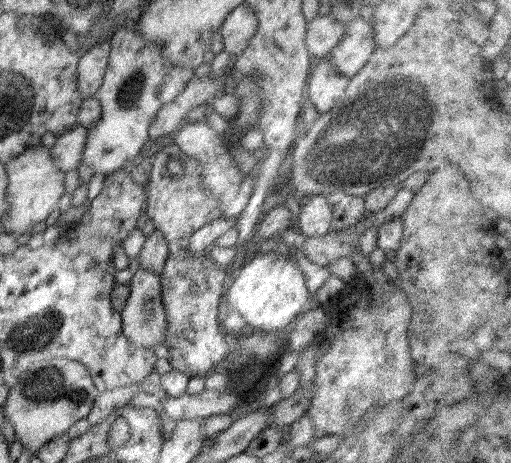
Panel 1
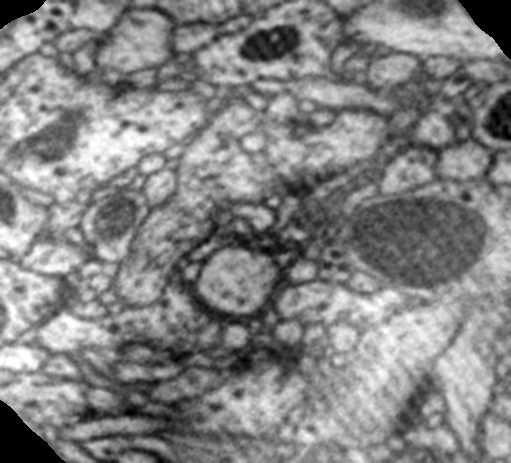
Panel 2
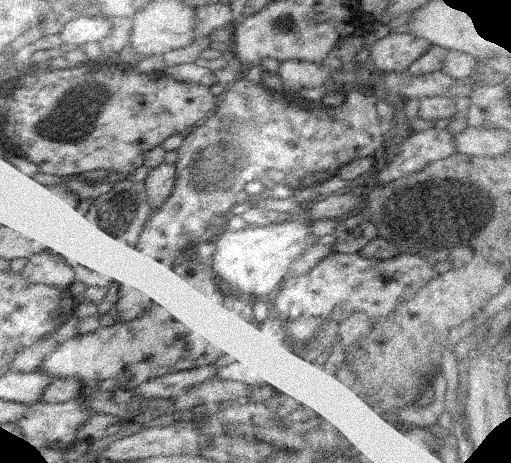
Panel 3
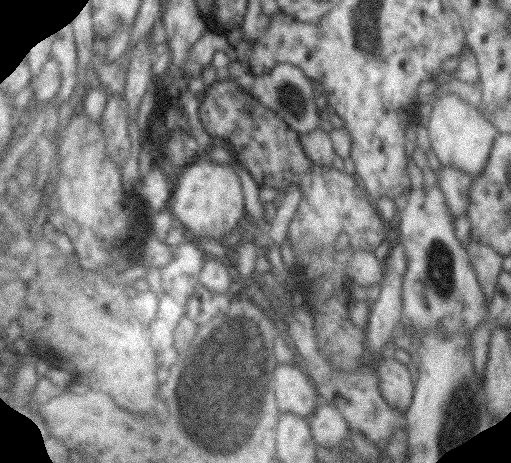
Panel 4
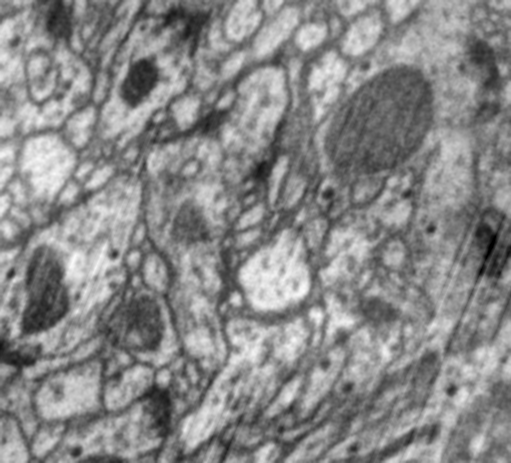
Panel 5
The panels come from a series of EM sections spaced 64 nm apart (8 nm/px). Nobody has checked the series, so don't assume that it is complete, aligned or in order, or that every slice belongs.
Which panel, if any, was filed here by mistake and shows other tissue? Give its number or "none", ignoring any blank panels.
none

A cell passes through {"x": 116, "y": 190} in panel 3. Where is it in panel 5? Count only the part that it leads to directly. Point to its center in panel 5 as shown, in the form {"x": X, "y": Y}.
{"x": 147, "y": 331}

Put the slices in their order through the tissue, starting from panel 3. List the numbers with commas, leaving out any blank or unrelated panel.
3, 5, 2, 4, 1

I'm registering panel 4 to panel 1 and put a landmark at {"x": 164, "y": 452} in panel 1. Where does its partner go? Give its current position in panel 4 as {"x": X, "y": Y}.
{"x": 191, "y": 2}

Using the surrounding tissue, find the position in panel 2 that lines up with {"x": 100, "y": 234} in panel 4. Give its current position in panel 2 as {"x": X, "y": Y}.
{"x": 280, "y": 385}

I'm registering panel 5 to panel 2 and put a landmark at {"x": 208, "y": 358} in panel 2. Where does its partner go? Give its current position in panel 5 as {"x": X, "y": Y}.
{"x": 308, "y": 356}

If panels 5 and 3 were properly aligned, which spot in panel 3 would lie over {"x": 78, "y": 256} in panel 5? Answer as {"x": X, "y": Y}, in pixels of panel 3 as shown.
{"x": 118, "y": 114}

